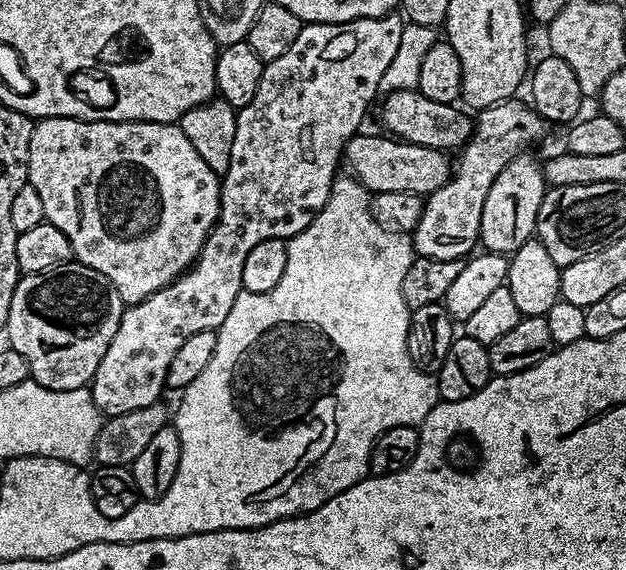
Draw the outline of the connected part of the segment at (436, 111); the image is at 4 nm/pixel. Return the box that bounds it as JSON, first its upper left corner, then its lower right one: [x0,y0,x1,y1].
[381,89,474,151]

